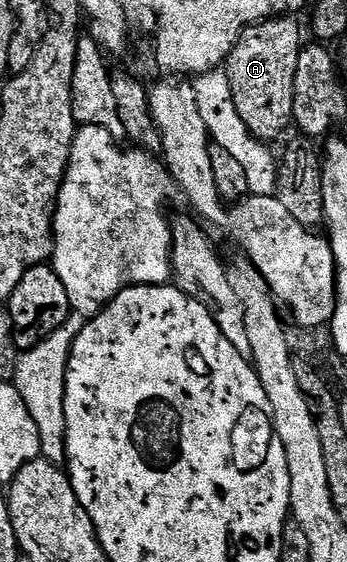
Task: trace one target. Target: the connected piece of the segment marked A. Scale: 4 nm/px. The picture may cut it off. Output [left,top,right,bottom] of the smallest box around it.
[225,17,305,141]

